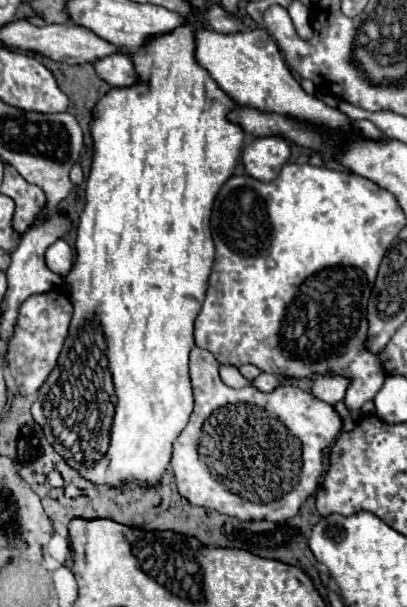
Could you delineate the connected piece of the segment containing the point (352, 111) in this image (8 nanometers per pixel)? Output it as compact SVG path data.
M340 100L340 102L338 102L338 110L340 110L340 112L344 112L344 114L346 114L348 118L352 118L352 120L362 120L362 118L368 118L368 114L370 114L370 112L366 112L366 110L358 108L358 106L346 104L344 100Z

